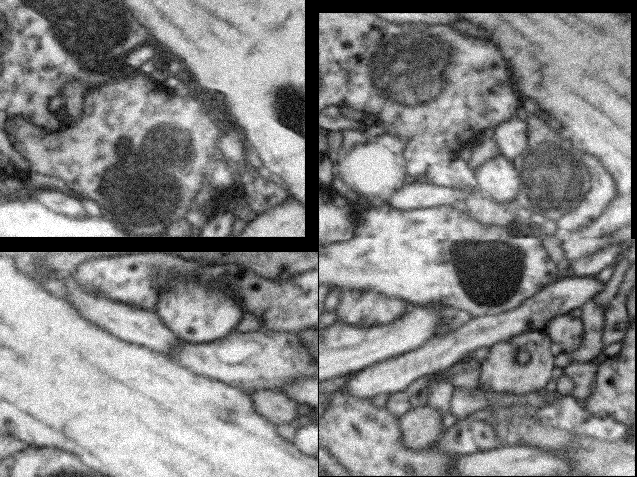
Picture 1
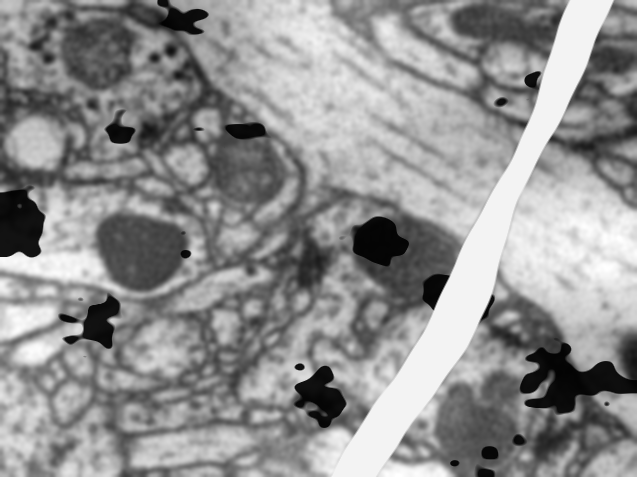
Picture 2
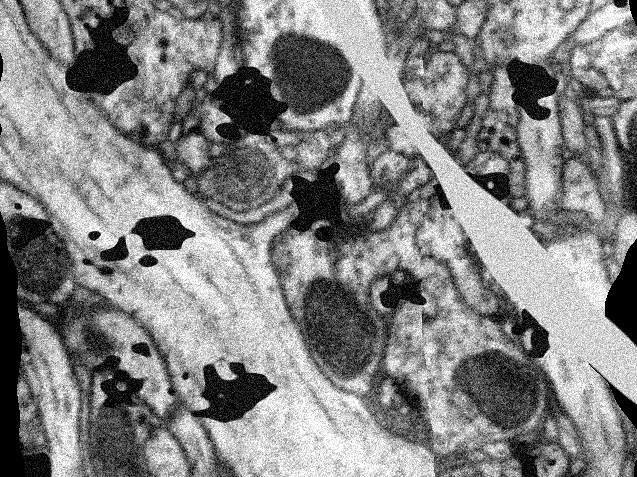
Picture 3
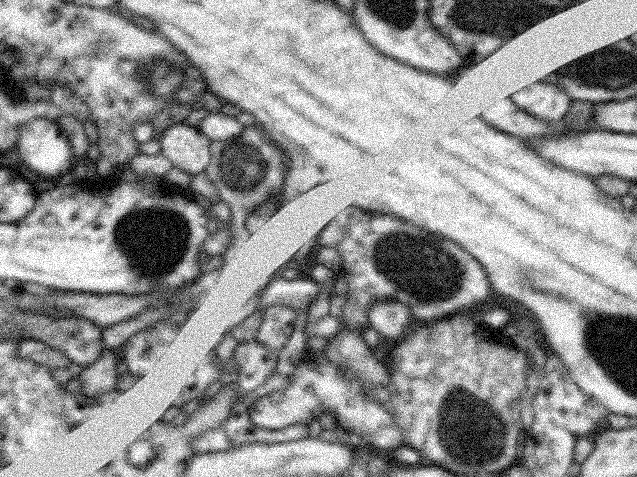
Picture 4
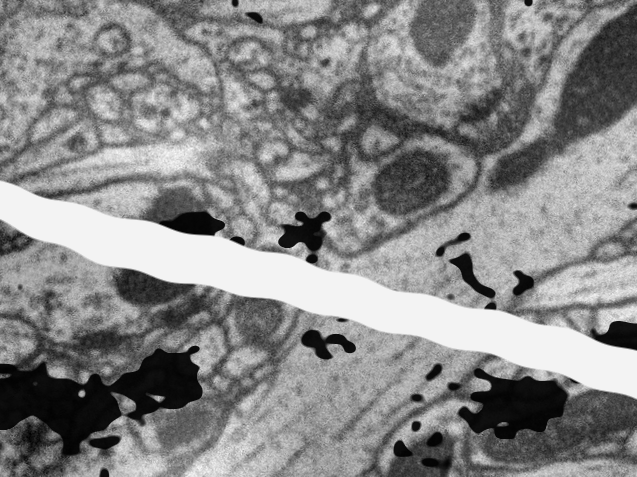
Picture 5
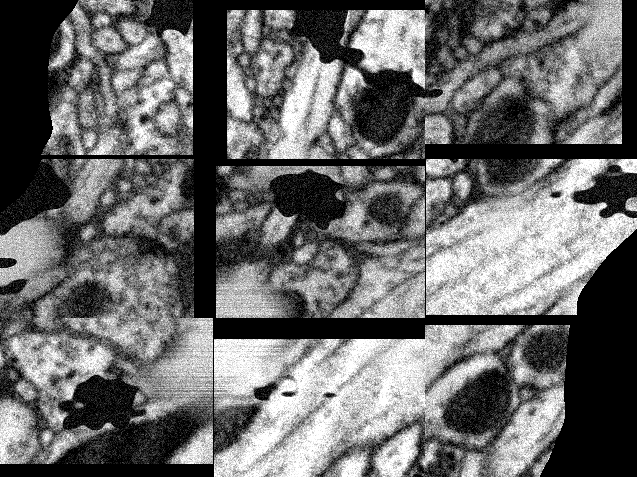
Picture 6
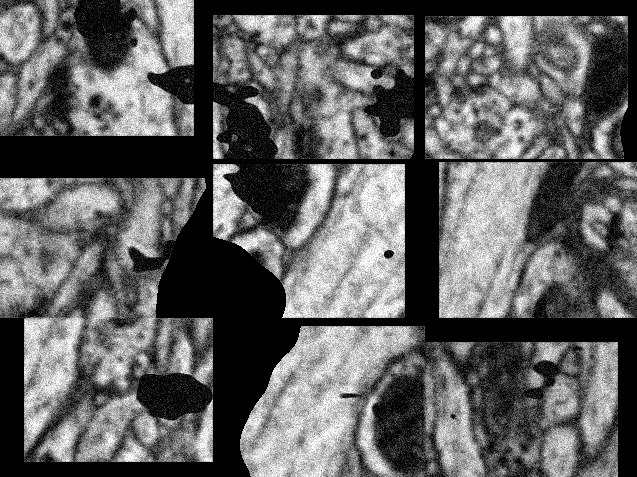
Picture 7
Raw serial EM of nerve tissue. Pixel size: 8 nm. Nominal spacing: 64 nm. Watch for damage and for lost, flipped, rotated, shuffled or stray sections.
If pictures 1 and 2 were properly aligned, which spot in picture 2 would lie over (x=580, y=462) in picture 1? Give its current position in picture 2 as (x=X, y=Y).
(x=237, y=449)

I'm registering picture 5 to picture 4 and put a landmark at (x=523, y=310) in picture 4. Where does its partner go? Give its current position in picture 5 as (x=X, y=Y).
(x=509, y=136)

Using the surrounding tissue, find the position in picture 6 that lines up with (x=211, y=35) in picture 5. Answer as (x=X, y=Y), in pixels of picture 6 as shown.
(x=160, y=78)

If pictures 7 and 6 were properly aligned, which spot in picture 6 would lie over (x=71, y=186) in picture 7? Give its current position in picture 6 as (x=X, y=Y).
(x=50, y=338)

